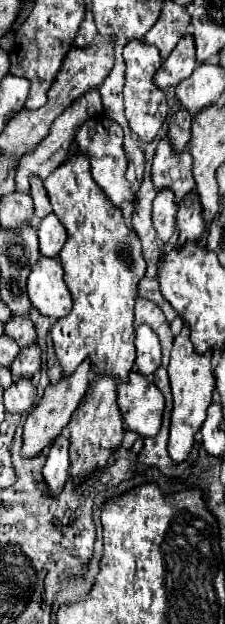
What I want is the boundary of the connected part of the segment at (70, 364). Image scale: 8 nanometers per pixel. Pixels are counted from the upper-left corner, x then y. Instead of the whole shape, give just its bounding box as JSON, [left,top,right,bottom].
[45,154,145,380]

